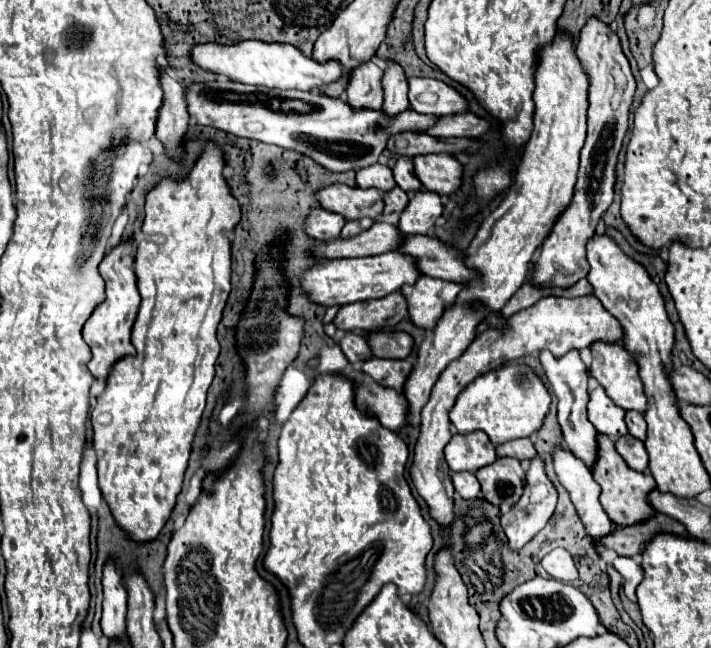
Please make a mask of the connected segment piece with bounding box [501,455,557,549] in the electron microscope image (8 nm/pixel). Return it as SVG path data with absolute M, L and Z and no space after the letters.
M537 455L537 457L531 459L531 467L527 469L521 499L517 501L517 505L507 515L501 517L501 525L503 525L503 531L509 539L509 547L511 549L521 549L525 543L529 543L545 527L545 523L551 519L551 515L555 511L555 505L557 505L557 489L553 487L553 483L545 475L543 459Z

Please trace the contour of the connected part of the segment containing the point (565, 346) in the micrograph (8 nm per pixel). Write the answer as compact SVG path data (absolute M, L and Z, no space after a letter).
M543 297L535 305L513 313L507 319L507 327L493 329L479 333L475 341L469 345L469 349L455 359L439 377L435 383L431 397L427 405L421 409L421 433L415 447L413 465L409 469L411 481L417 489L417 493L425 499L429 507L431 519L435 519L443 533L451 529L451 523L455 519L453 513L453 483L451 483L451 471L443 459L445 443L451 439L449 433L449 411L455 405L457 395L479 375L489 373L493 369L499 369L507 361L519 359L529 353L539 353L543 349L551 351L553 355L565 355L571 349L589 349L593 343L623 343L623 327L617 323L617 319L605 311L605 307L599 303L597 297Z

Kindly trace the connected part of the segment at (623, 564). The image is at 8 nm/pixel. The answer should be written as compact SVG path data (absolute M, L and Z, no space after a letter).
M617 557L613 567L623 575L625 579L625 595L631 603L637 603L637 597L635 597L635 589L637 585L643 581L643 567L639 563L639 559L623 559L623 557Z

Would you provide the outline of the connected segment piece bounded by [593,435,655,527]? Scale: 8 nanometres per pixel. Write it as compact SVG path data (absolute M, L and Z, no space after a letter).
M599 435L599 455L597 455L597 463L595 463L595 469L593 469L593 479L601 485L601 505L607 511L609 519L617 527L637 525L637 523L643 523L643 521L647 521L655 515L655 509L651 507L651 503L647 499L647 495L655 489L655 481L651 481L649 473L631 471L619 459L619 453L615 451L613 441L603 439L603 435Z

